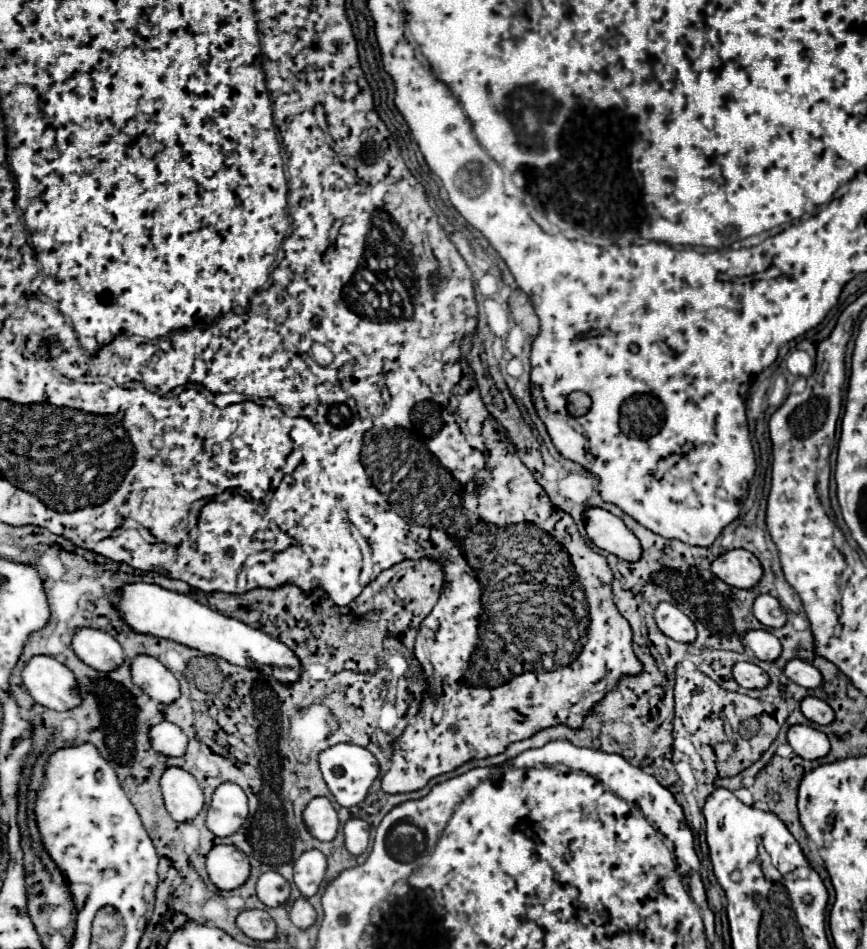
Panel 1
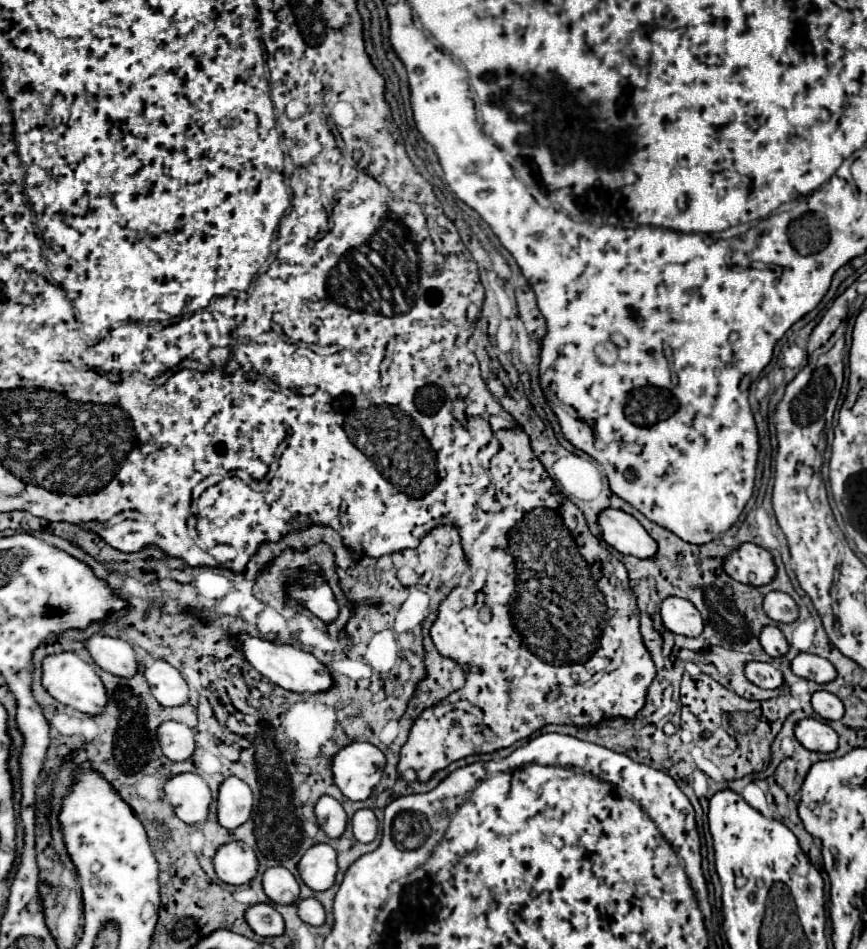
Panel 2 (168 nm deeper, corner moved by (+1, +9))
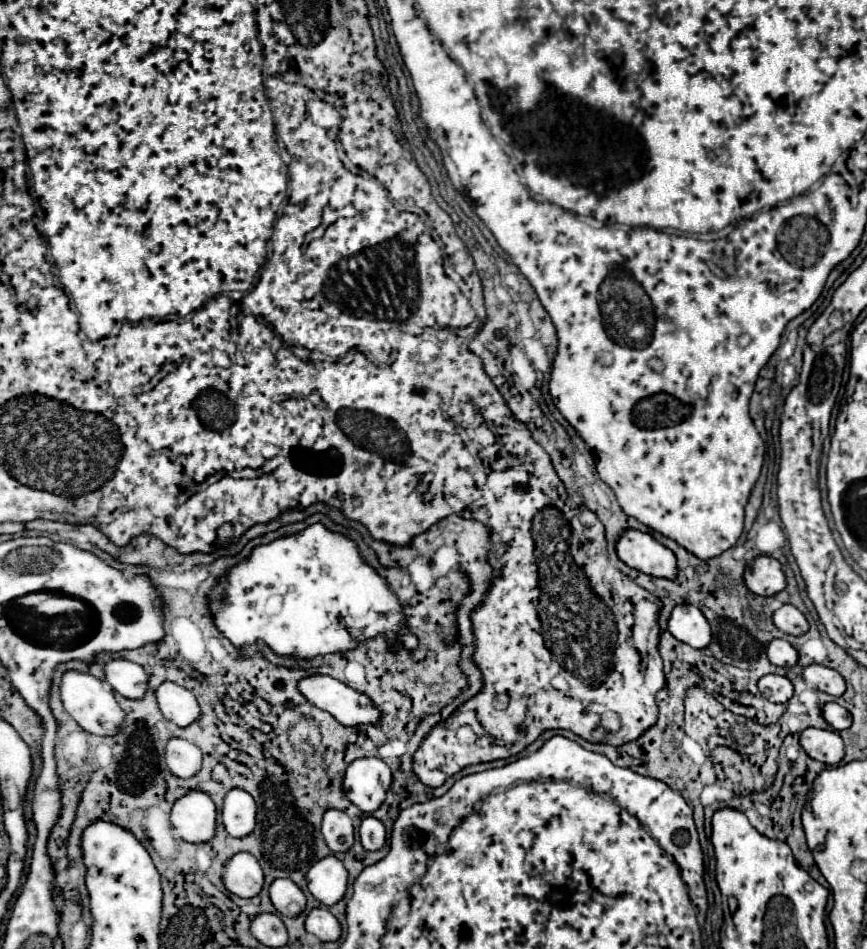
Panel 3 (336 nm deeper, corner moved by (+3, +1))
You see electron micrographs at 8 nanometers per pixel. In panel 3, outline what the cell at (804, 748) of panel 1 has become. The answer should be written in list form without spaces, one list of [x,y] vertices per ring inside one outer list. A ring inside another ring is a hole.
[[[805,729],[799,735],[799,743],[805,753],[821,763],[837,765],[843,759],[843,741],[829,729]]]

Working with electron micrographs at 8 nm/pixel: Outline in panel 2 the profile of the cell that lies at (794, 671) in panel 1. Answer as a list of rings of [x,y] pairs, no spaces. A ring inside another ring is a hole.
[[[799,653],[793,659],[791,667],[795,675],[807,681],[815,681],[815,683],[831,683],[837,677],[837,669],[833,667],[831,661],[819,655],[811,655],[811,653]]]

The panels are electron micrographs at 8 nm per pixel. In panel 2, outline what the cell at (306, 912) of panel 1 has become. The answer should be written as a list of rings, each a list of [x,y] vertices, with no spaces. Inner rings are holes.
[[[305,899],[297,903],[299,917],[309,925],[323,925],[325,923],[325,909],[317,899]]]

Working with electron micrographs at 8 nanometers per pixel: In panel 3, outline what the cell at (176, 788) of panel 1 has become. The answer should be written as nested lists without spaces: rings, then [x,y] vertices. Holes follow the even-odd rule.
[[[189,791],[175,801],[171,825],[189,843],[207,843],[215,835],[217,811],[211,797],[203,791]]]

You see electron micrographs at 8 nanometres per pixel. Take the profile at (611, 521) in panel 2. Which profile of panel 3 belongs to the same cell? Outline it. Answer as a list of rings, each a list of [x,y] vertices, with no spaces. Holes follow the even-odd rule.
[[[635,529],[623,531],[617,539],[615,551],[623,563],[641,573],[667,579],[673,579],[677,573],[675,555],[667,547],[657,543],[649,533]]]

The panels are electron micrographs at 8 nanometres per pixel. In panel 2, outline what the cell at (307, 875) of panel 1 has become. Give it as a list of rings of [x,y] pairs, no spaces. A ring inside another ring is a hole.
[[[319,843],[303,855],[297,869],[307,887],[313,891],[327,891],[335,883],[337,853],[331,845]]]

